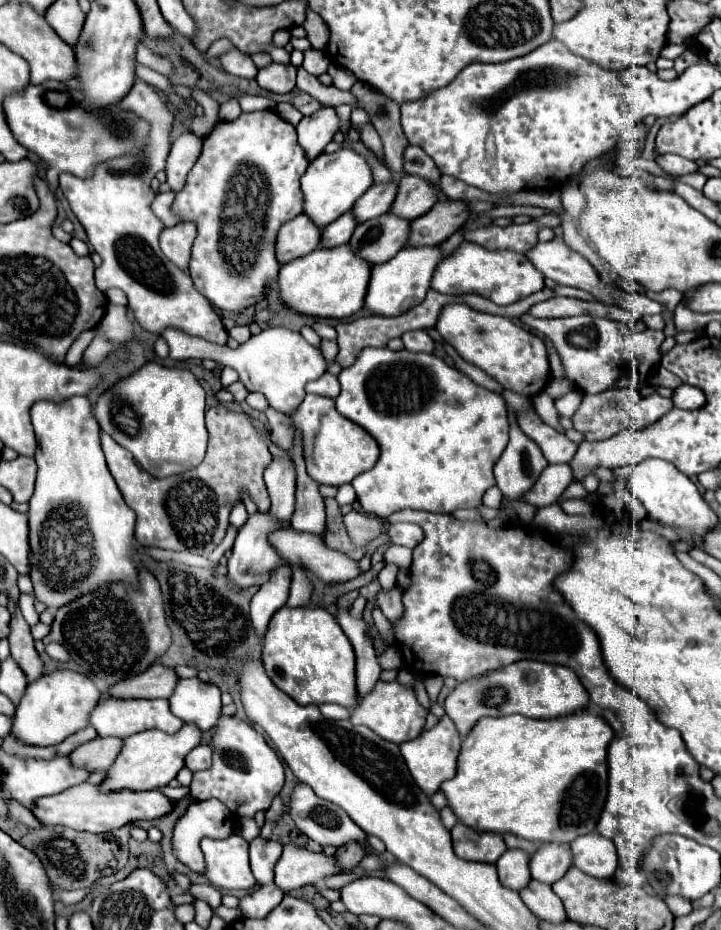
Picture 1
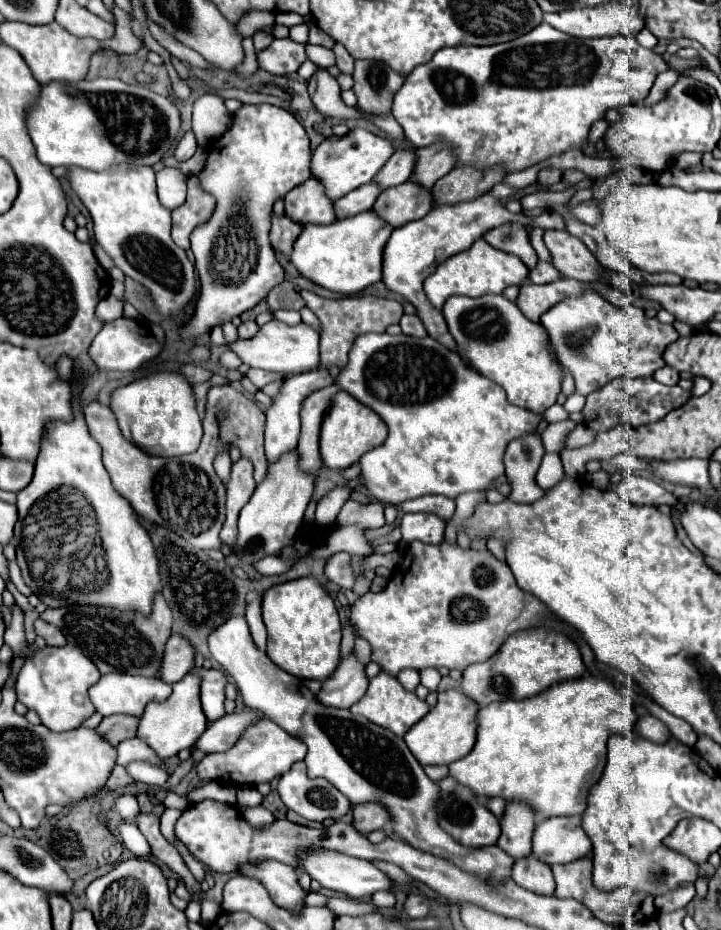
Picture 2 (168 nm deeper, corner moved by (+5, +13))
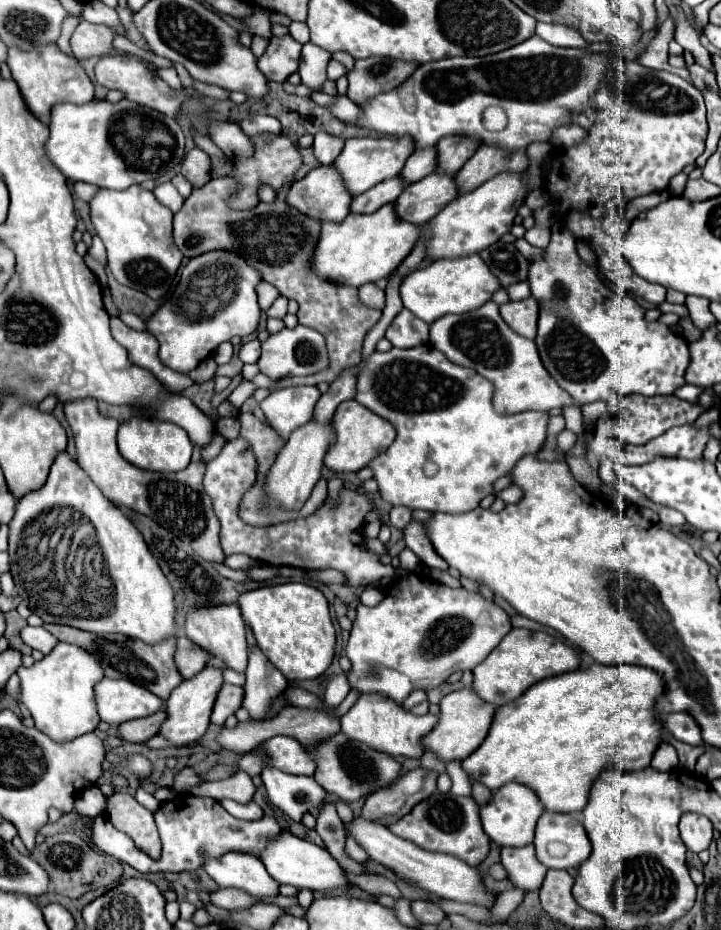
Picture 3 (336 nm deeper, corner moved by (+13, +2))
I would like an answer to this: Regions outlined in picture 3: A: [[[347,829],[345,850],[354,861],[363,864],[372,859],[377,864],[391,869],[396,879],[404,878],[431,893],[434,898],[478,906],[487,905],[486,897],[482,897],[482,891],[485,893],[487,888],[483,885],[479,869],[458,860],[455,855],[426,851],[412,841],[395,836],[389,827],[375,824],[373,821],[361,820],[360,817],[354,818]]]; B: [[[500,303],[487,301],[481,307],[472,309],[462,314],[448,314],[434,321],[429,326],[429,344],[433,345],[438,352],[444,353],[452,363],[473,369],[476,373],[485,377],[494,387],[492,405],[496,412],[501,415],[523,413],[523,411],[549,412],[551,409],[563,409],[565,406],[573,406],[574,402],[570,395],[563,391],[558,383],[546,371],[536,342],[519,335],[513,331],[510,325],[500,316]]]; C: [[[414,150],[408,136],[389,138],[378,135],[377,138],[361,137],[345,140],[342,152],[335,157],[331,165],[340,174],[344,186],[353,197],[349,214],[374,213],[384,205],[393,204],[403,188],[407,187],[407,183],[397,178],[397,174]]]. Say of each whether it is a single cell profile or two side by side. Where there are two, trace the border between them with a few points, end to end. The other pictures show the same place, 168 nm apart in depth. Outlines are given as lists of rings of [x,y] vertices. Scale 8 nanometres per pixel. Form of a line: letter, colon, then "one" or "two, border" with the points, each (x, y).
A: two, border (348, 832), (360, 845), (369, 858)
B: one
C: two, border (396, 177), (386, 178), (353, 197)

